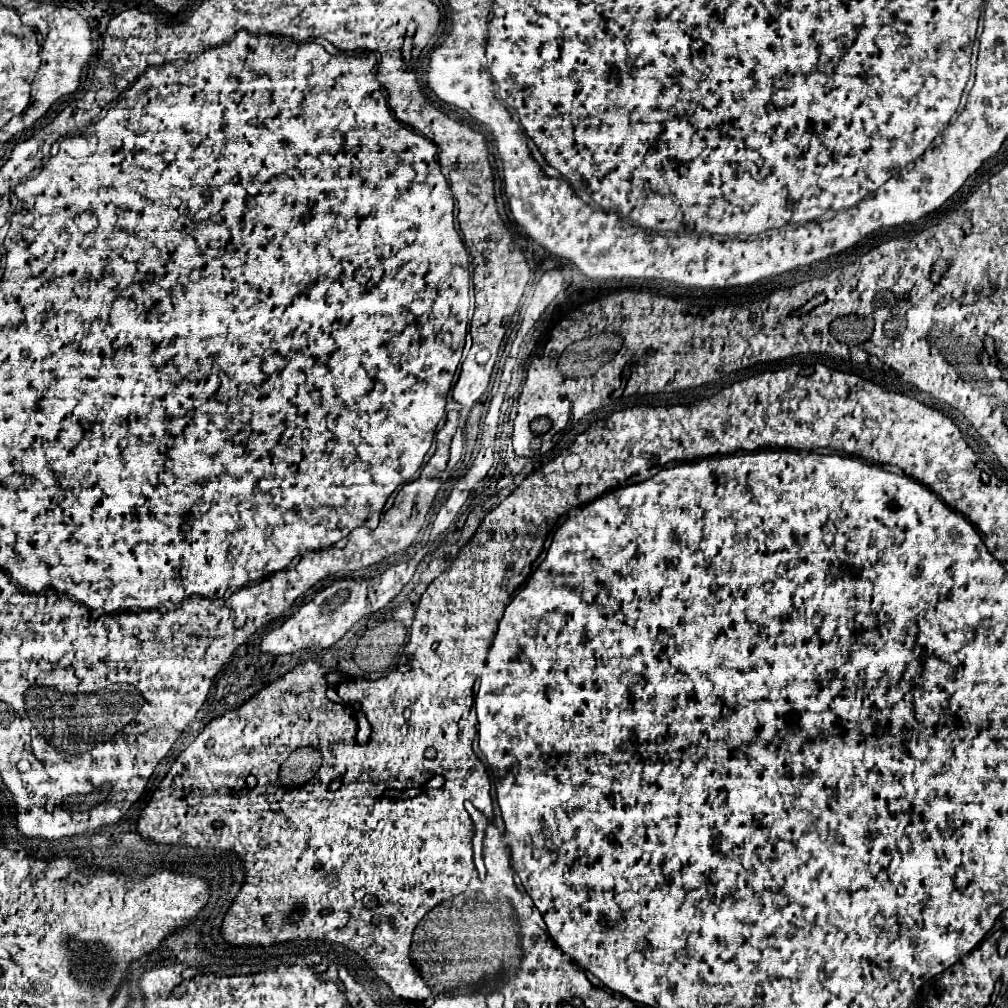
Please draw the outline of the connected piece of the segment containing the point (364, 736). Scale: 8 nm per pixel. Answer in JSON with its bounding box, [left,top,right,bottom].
[352,703,371,744]

